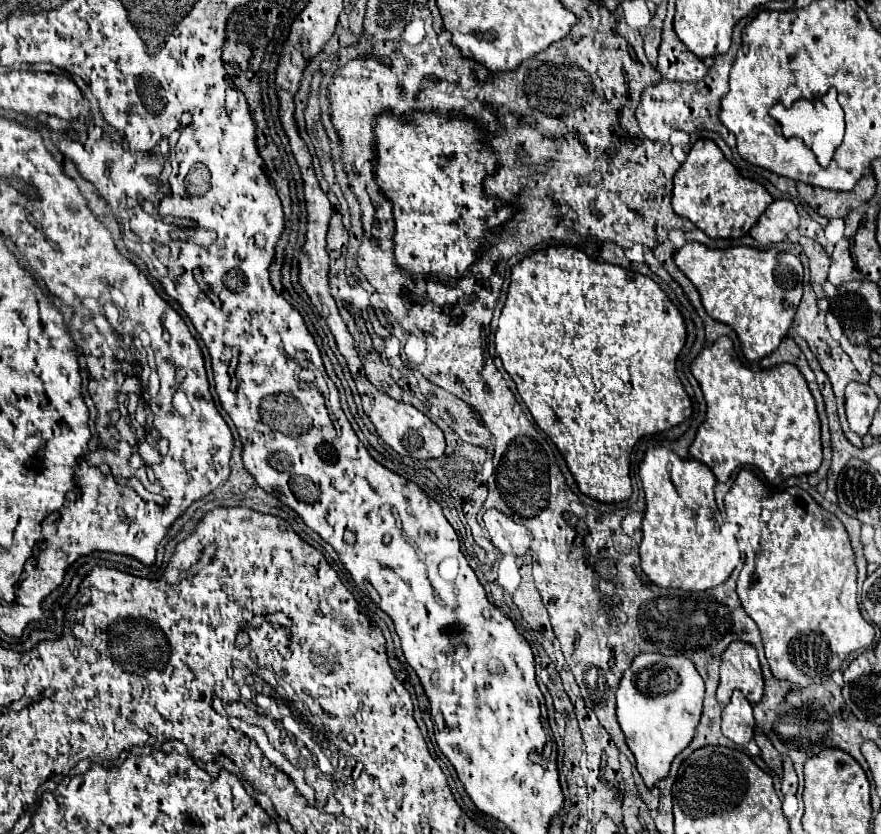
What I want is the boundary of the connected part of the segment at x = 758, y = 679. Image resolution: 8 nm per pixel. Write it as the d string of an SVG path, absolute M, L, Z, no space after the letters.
M731 642L721 656L721 682L717 688L719 704L731 700L733 690L741 690L751 704L763 698L763 674L757 650L747 642Z

